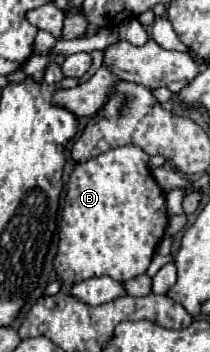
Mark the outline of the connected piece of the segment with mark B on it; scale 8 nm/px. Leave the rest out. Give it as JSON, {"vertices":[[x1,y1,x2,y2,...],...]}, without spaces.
{"vertices":[[119,146,107,150,105,154,99,154,97,158,91,158,89,162,75,166,65,196,59,232,59,252,55,258,55,270,67,286,95,276,111,276,117,282,127,282,129,278,135,278,149,268,155,248,167,228,167,208,165,192,151,176,147,162,149,156,141,148]]}

